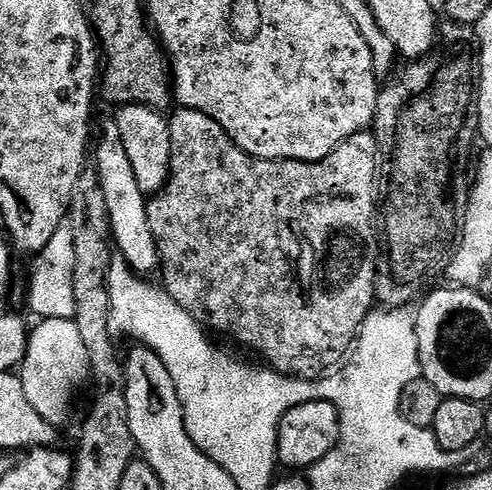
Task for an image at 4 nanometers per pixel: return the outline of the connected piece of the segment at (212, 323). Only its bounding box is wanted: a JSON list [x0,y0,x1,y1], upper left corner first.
[147,108,381,379]

